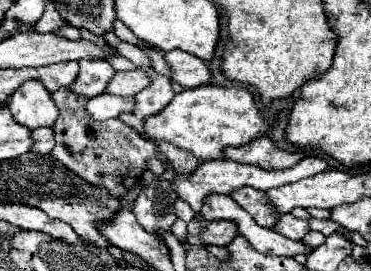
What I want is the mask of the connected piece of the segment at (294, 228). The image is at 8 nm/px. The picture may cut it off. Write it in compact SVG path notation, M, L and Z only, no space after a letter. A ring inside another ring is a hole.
M286 213L280 217L280 223L276 225L274 231L280 231L288 239L302 239L310 231L310 225L306 219L296 219L294 215Z

